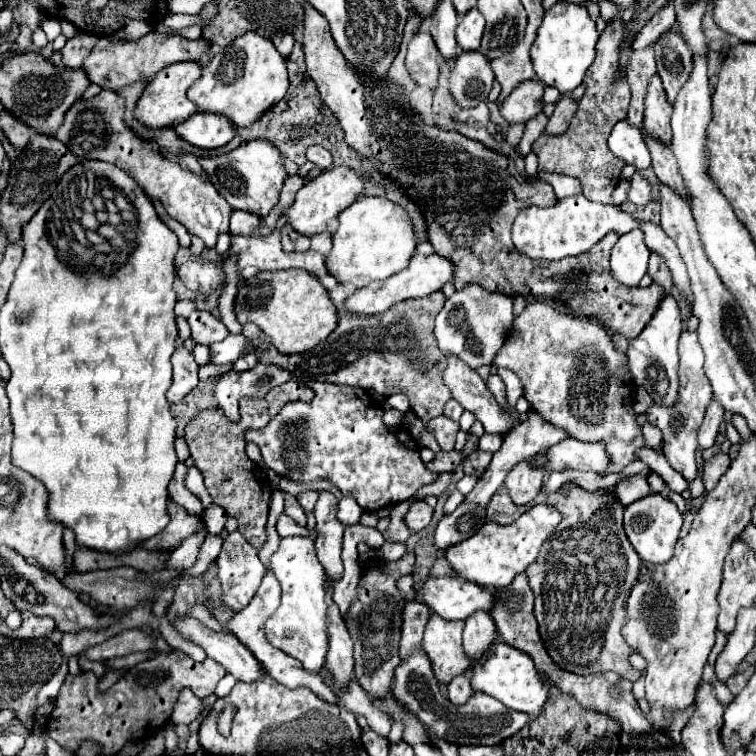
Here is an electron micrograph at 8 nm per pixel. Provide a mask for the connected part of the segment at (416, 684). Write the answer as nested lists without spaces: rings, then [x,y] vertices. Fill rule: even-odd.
[[[422,648],[410,652],[406,660],[402,660],[394,670],[394,682],[392,682],[392,696],[408,710],[418,716],[422,724],[432,728],[436,736],[448,740],[456,746],[498,746],[504,738],[510,738],[518,730],[522,730],[528,724],[528,716],[522,712],[514,712],[506,708],[500,700],[494,700],[492,696],[486,696],[482,692],[476,692],[464,706],[454,706],[450,700],[446,700],[440,692],[438,682],[434,680],[430,660]]]

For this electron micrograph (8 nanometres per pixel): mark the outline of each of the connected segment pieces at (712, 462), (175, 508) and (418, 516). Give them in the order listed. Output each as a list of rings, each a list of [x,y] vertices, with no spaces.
[[[714,454],[710,460],[704,462],[704,468],[702,468],[702,480],[704,480],[704,488],[706,492],[710,492],[714,488],[714,484],[718,484],[720,476],[726,472],[730,460],[728,460],[728,454]]]
[[[174,500],[168,502],[168,514],[172,516],[170,524],[160,534],[146,540],[142,544],[144,548],[148,548],[148,550],[174,550],[176,546],[182,544],[184,538],[194,534],[202,524],[198,516],[190,516],[182,506],[174,504]]]
[[[424,500],[414,502],[404,516],[404,522],[412,532],[424,530],[430,524],[430,520],[432,520],[432,508]]]

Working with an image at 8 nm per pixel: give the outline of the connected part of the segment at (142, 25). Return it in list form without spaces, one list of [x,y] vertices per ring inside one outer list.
[[[128,20],[128,24],[122,30],[126,34],[126,40],[136,40],[142,38],[142,34],[148,34],[152,30],[152,24],[144,20]]]

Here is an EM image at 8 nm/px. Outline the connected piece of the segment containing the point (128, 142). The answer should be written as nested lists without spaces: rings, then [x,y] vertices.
[[[102,90],[92,100],[80,100],[78,104],[74,104],[74,108],[70,108],[70,112],[66,112],[66,120],[56,132],[56,138],[66,144],[78,158],[116,164],[130,178],[134,178],[146,194],[158,198],[164,204],[166,212],[180,224],[184,224],[190,234],[200,236],[208,248],[214,248],[218,234],[228,232],[228,218],[232,212],[230,204],[226,204],[226,200],[218,196],[212,184],[204,182],[200,176],[172,162],[164,154],[154,152],[148,142],[140,140],[122,122],[122,114],[124,98],[120,98],[116,92]]]

